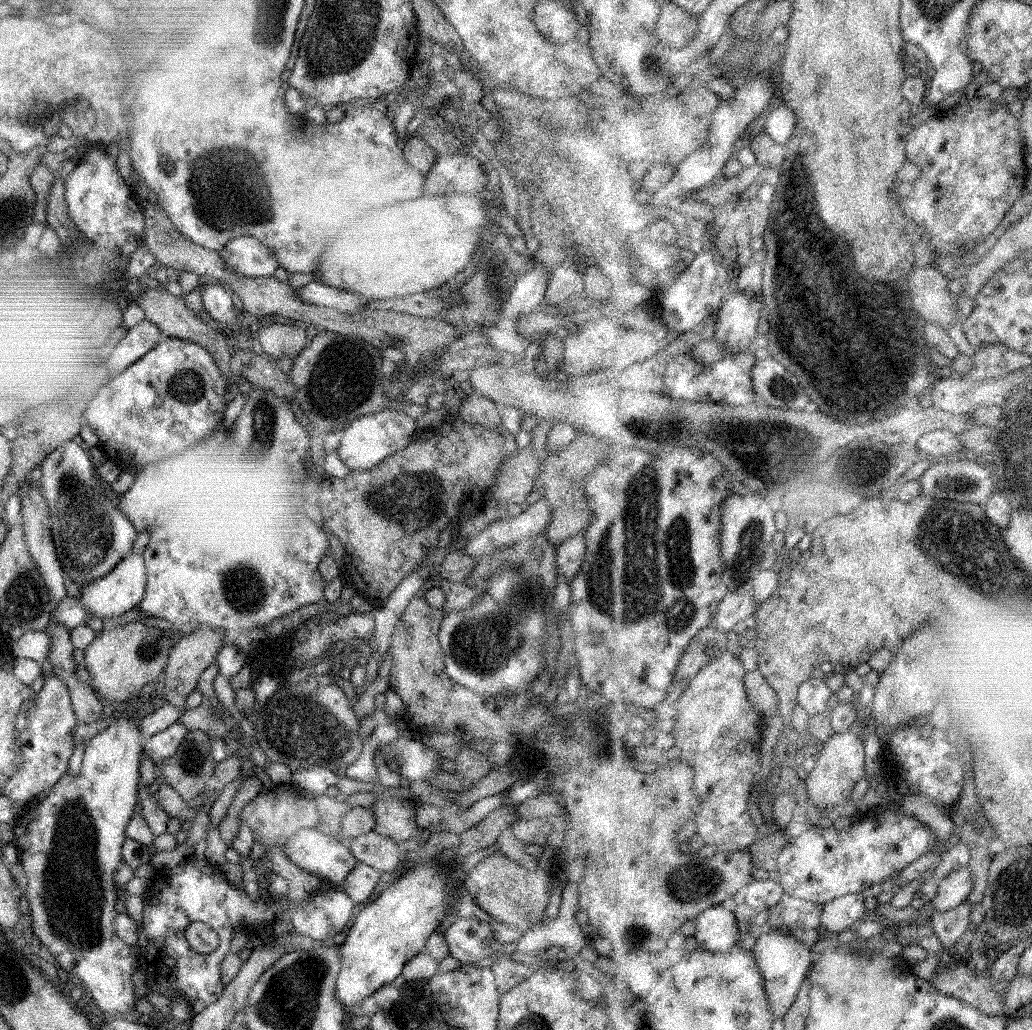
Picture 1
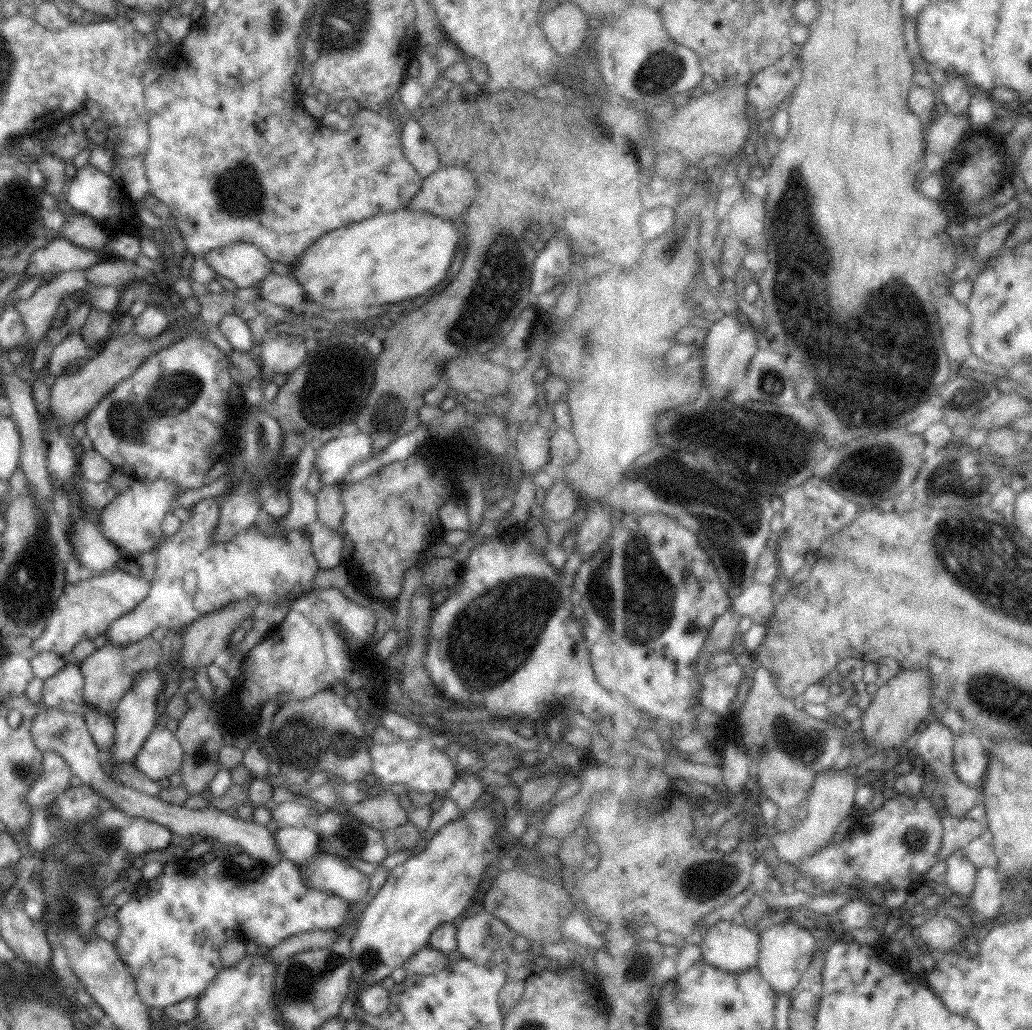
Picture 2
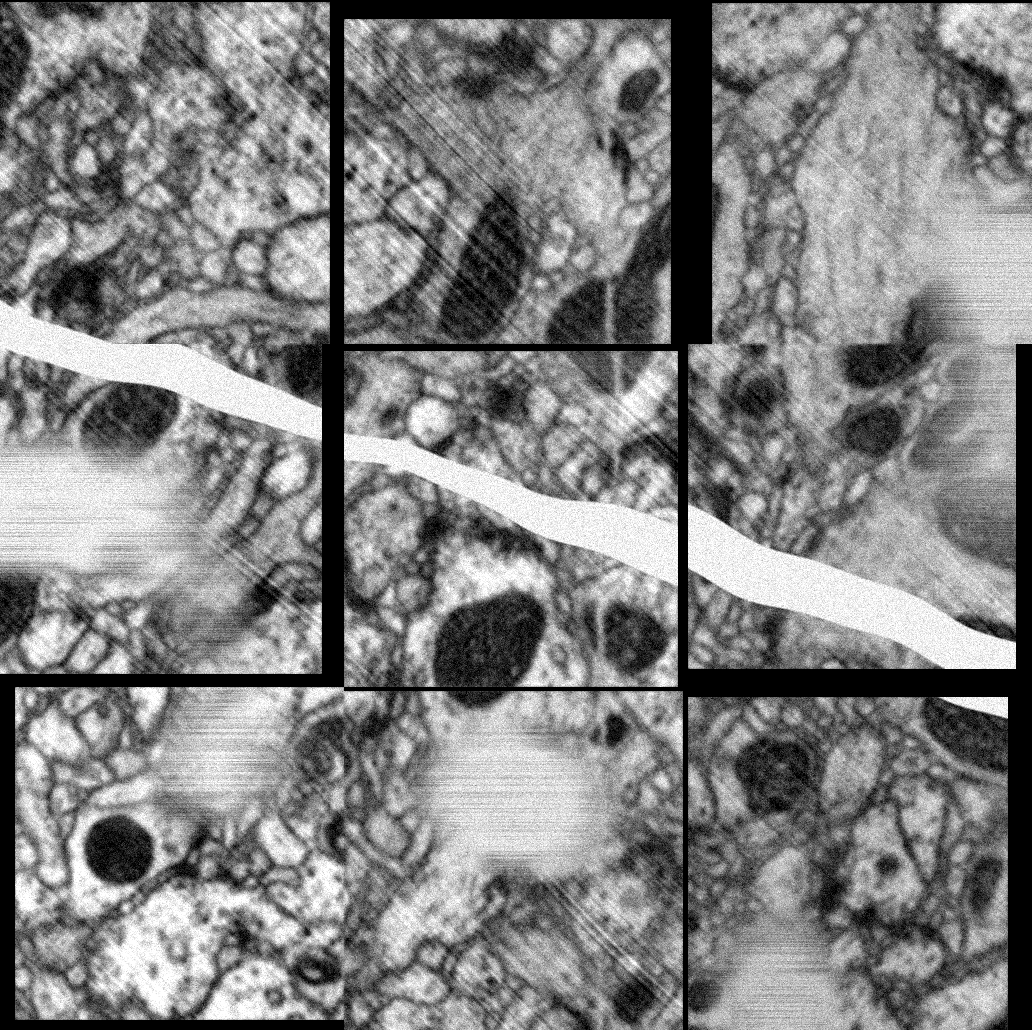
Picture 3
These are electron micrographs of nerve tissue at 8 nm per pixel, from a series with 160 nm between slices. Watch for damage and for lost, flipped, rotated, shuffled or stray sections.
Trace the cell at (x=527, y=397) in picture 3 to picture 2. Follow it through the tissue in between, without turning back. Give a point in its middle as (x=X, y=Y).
(x=532, y=444)

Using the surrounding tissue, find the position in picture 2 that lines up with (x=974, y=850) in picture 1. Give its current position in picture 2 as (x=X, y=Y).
(x=974, y=850)

